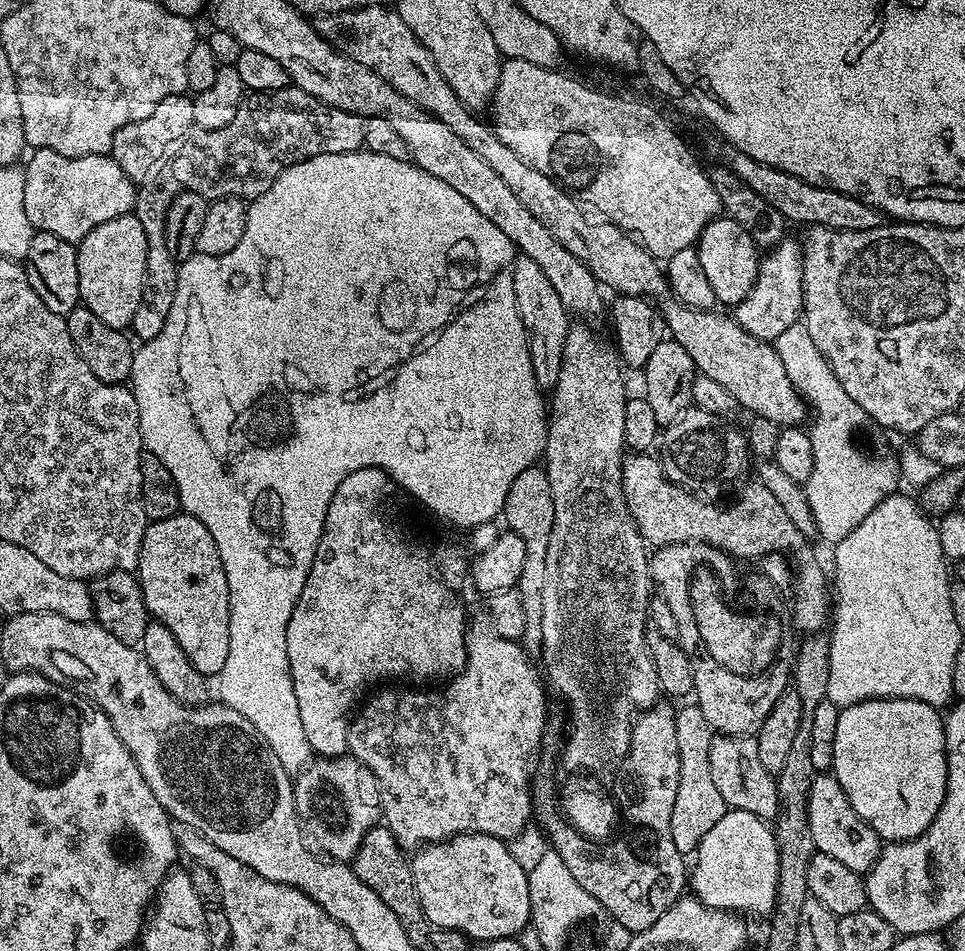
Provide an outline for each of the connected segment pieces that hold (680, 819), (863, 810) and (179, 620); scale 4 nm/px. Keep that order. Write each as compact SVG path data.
M688 702L685 708L676 708L676 721L674 722L674 734L678 738L678 762L680 773L678 774L678 798L674 798L674 814L670 814L670 838L674 840L674 846L685 854L695 853L696 847L706 838L706 833L715 826L718 818L722 818L726 811L726 805L722 796L718 794L717 787L713 783L713 775L710 774L710 748L714 737L710 722L702 715L702 710L695 702Z
M910 698L863 700L849 708L842 708L838 718L838 731L834 733L834 762L830 772L842 786L846 798L850 798L850 806L854 806L858 818L866 821L880 836L881 841L899 842L918 838L918 834L922 834L928 829L930 822L934 822L934 818L942 806L942 798L946 798L946 734L944 733L944 716L941 709Z
M183 510L176 516L151 521L142 538L136 572L149 617L155 623L164 624L166 630L170 630L170 634L178 638L178 646L186 650L186 658L194 662L203 676L219 677L230 654L230 602L226 570L222 566L222 558L218 558L218 546L214 546L214 538L210 538L210 530L206 530L206 526L198 522L198 518L189 516Z

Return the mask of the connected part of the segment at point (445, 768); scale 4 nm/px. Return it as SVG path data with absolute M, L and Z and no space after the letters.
M487 627L484 628L476 628L473 632L471 629L467 633L468 657L464 663L464 669L447 681L441 687L444 688L441 692L428 692L432 690L412 690L416 692L377 691L375 693L377 696L372 701L369 699L351 717L348 725L348 752L356 761L364 764L376 779L376 785L380 791L380 811L383 823L388 825L388 829L394 834L397 844L405 850L419 850L425 844L438 844L442 840L449 840L451 836L459 836L462 832L481 832L499 840L511 842L529 827L530 821L533 819L528 767L531 766L532 759L535 758L536 751L540 748L540 739L544 736L545 685L542 683L542 676L538 668L538 673L536 673L535 666L528 661L530 659L529 653L517 641L503 640L495 632Z

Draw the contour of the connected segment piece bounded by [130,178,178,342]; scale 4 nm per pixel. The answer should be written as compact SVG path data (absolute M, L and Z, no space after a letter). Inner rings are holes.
M161 178L150 184L139 185L134 205L134 214L138 222L142 222L142 230L146 230L148 247L146 250L148 276L144 280L144 302L138 306L130 325L131 335L140 342L153 340L158 338L158 334L162 334L162 326L166 326L166 318L170 318L170 306L174 306L178 264L166 246L166 214L174 195L174 188L171 188L166 181L167 179Z

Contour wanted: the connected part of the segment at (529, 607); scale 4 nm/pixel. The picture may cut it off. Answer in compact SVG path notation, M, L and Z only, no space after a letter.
M543 467L527 468L514 478L514 486L510 486L510 494L506 494L506 502L502 513L507 531L518 534L526 546L526 562L522 566L518 591L522 610L524 611L524 635L522 644L529 653L540 652L540 611L542 610L542 582L544 581L544 563L546 562L546 546L550 546L550 530L554 526L554 498L550 498L550 482L548 473Z

